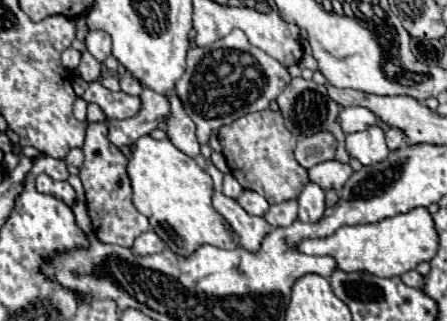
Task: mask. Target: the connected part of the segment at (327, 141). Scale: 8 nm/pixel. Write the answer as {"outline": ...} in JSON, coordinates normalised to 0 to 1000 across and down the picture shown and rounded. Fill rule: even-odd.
{"outline":[[[707,414],[698,427],[671,427],[658,483],[680,526],[694,526],[707,508],[747,495],[747,458],[743,414]]]}

